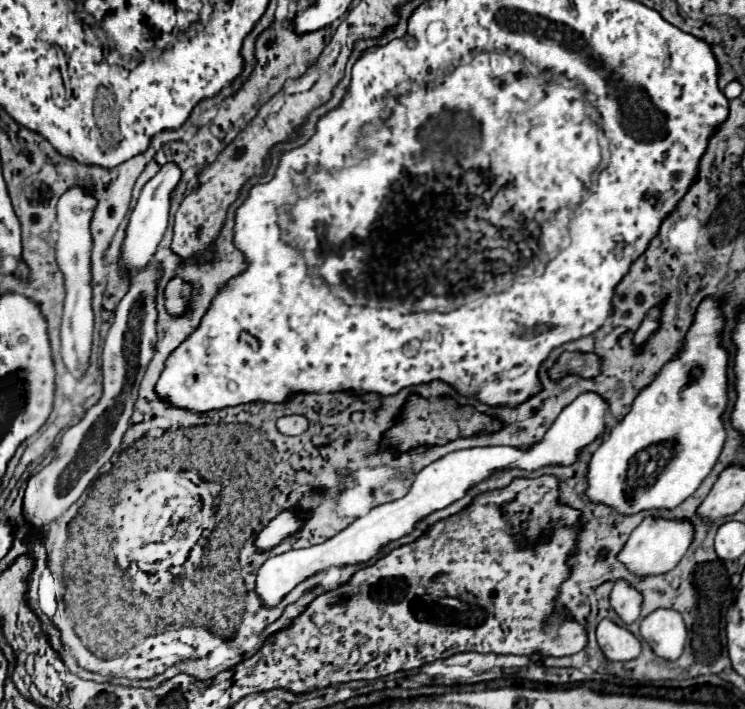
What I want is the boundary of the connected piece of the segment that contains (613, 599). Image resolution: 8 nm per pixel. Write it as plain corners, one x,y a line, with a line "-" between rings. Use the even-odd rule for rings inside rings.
622,580
614,584
614,590
610,594
610,606
622,618
624,624
632,624
638,620
640,604
642,604
642,594
638,590
630,588

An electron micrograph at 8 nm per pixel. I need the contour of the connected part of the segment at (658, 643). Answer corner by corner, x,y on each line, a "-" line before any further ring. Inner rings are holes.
654,610
640,622
640,634
660,658
676,660
684,650
686,628
682,616
676,610

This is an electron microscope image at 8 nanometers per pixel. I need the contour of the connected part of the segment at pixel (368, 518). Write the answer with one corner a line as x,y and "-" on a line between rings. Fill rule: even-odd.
582,392
572,404
568,404
560,416
554,420
554,424
548,428
544,438
530,448
514,448
514,446
484,446
484,448
466,448
450,452
436,462
428,464
418,472
418,478
414,480
410,492
394,502
374,506
366,516
360,516
354,520
348,528
344,528
334,538
326,540
324,544
302,548
302,550
288,550
280,556
270,556
256,576
256,594
262,600
264,608
274,608
292,588
296,588
306,578
330,568
330,566
354,566
354,564
366,564
370,558
374,558
384,546
390,542
414,532
414,526
420,524
426,516
430,516
436,510
442,510
450,506
452,502
466,496
466,492
480,482
494,476
494,472
502,470
540,470
542,466
572,466
580,452
592,444
598,436
606,430
606,414
610,410
610,404
606,398
602,398
596,392

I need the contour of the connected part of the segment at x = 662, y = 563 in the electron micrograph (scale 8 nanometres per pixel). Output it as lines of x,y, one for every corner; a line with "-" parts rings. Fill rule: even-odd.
644,518
642,524
630,534
624,548
618,552
618,560
638,578
666,574
676,568
680,558
686,554
692,542
694,528
688,520
664,520
664,518

